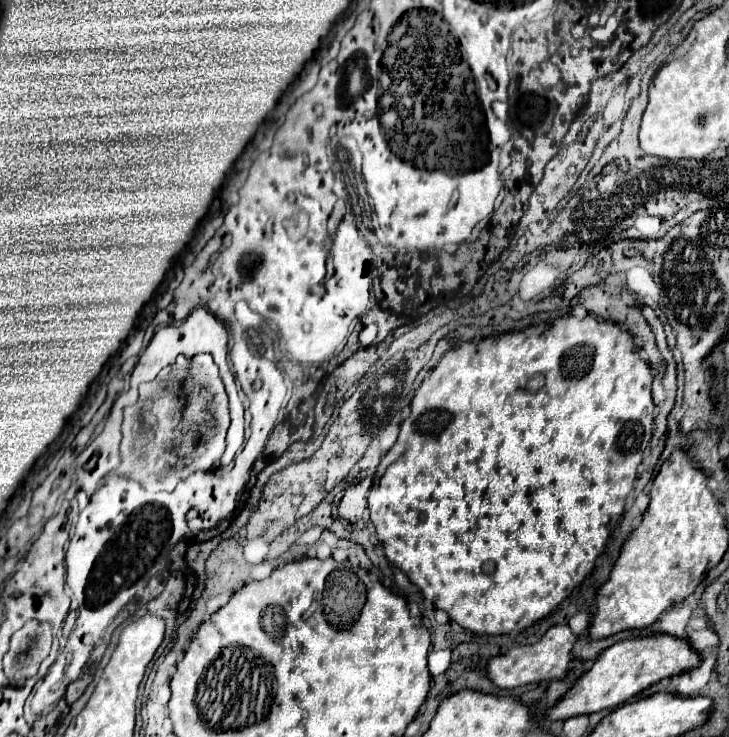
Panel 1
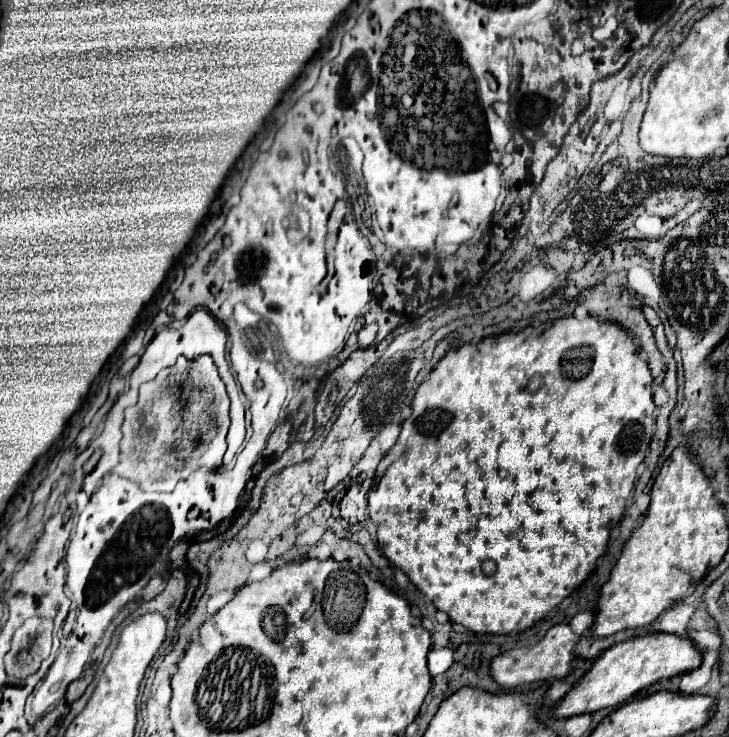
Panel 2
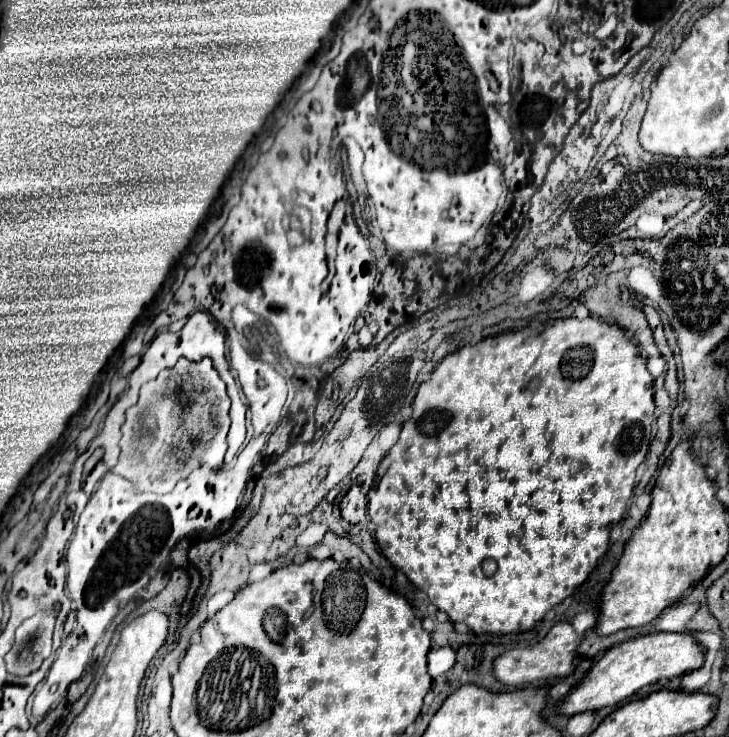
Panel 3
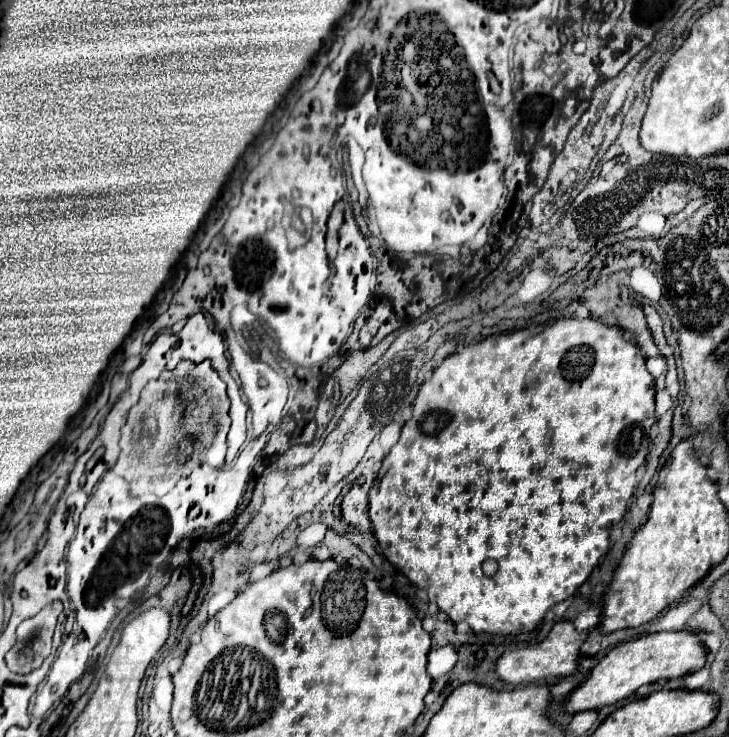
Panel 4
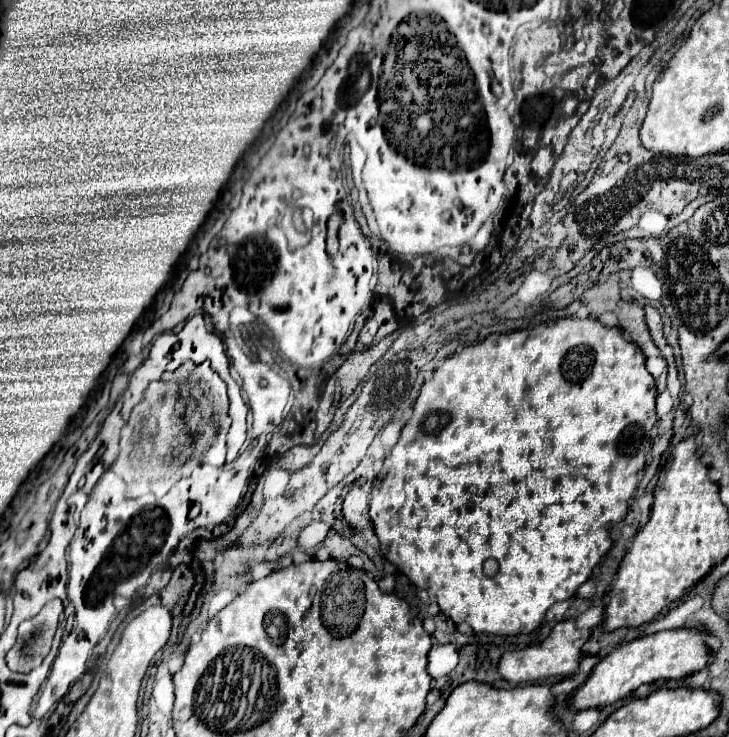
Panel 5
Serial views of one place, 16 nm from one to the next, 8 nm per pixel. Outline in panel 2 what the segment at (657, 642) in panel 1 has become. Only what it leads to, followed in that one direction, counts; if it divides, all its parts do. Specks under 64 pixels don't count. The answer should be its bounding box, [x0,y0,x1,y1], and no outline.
[554,634,702,716]

